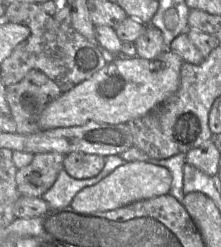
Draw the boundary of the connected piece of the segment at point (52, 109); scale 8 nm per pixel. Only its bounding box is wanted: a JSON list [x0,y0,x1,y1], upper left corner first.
[37,50,183,131]

